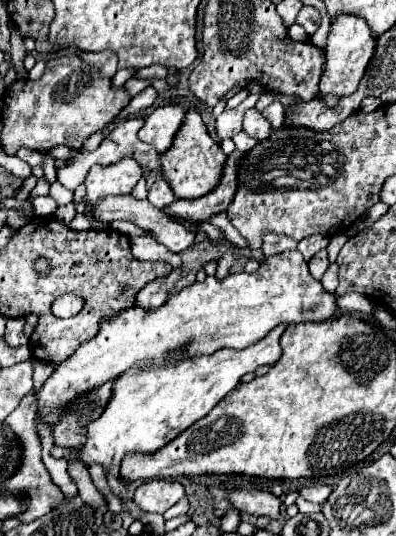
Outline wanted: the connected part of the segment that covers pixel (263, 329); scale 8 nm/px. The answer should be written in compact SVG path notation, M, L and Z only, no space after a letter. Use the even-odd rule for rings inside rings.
M289 250L263 260L255 274L229 274L223 280L207 276L205 282L195 282L169 296L169 300L157 310L131 306L113 318L103 318L97 334L89 342L83 342L65 362L55 364L53 374L35 392L39 404L37 434L43 444L43 464L53 482L61 492L71 492L71 496L77 492L75 482L67 474L67 462L63 462L63 458L53 458L49 450L55 446L53 426L81 394L87 394L89 390L125 374L125 370L145 362L151 362L153 366L169 366L181 358L213 354L221 348L247 348L265 338L281 322L297 324L333 320L339 310L337 298L339 294L327 292L323 284L309 274L301 252Z

